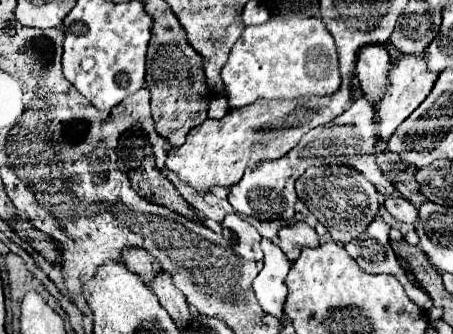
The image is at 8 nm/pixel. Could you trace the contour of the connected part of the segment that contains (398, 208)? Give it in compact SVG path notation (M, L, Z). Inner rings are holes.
M387 198L385 200L385 208L399 222L407 222L407 224L415 224L417 222L417 210L415 210L415 206L411 206L405 198Z

